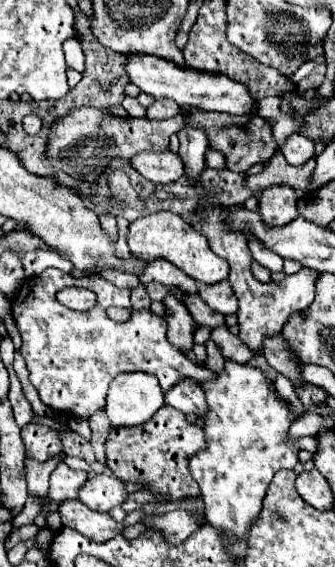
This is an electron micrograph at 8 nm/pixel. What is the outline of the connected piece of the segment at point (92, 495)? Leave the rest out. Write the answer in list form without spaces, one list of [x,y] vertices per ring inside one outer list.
[[[93,475],[79,491],[79,501],[95,511],[109,511],[127,499],[125,483],[115,475]]]

